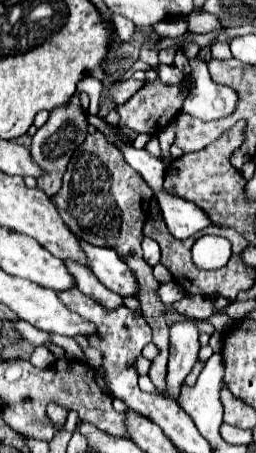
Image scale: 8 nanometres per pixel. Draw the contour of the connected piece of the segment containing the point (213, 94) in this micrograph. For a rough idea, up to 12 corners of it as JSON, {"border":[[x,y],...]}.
{"border":[[200,59],[190,61],[196,85],[182,111],[202,121],[230,115],[236,91],[216,85]]}

